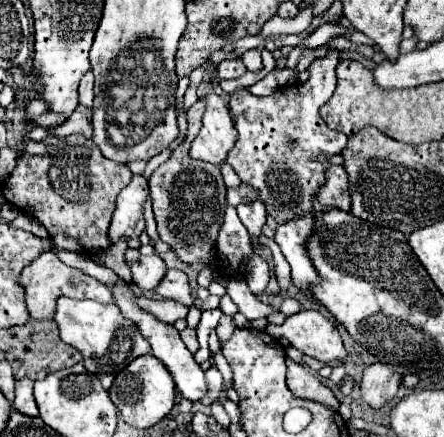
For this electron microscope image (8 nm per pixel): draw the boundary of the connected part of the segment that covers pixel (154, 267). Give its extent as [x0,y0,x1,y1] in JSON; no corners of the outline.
[129,255,167,291]

